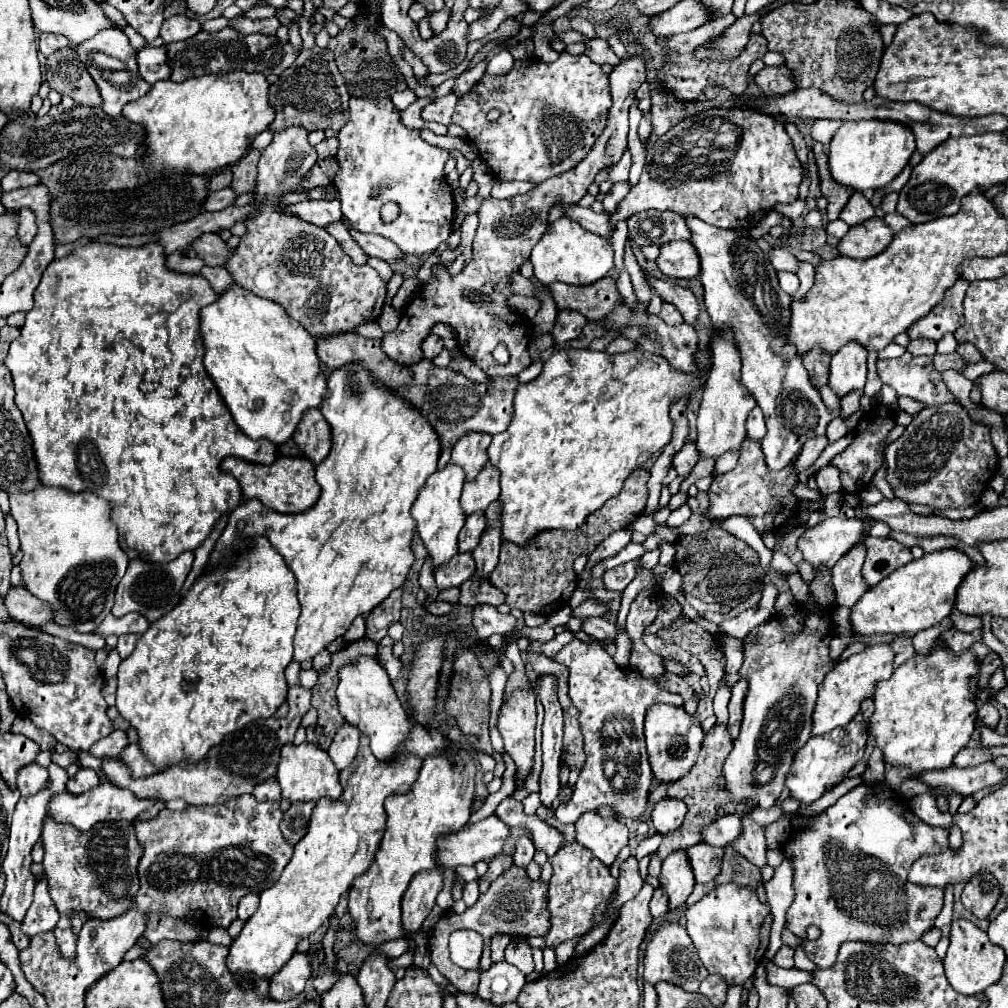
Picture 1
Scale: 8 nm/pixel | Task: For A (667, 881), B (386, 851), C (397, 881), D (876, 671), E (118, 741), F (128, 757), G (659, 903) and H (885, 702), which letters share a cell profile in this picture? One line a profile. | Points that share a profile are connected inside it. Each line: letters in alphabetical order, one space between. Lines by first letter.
A
B C
D
E
F
G
H

